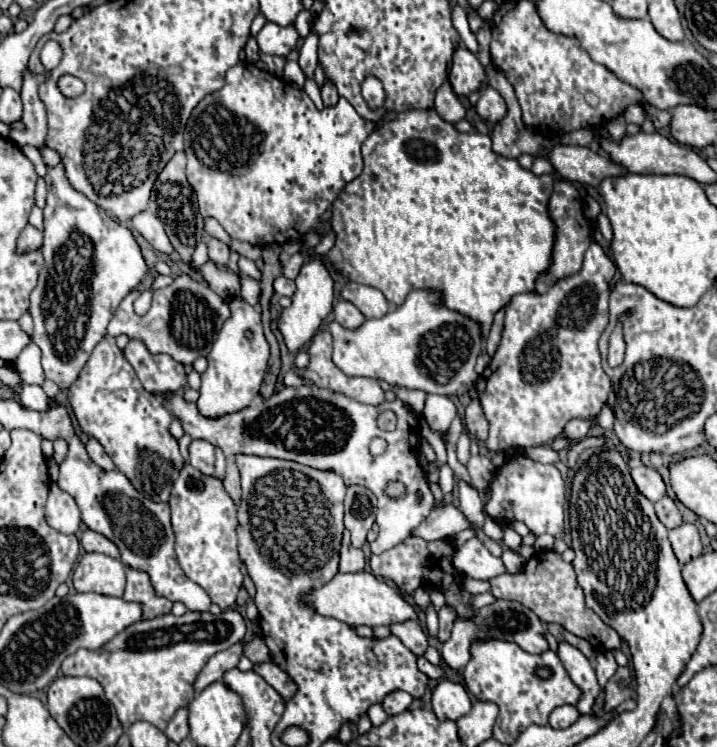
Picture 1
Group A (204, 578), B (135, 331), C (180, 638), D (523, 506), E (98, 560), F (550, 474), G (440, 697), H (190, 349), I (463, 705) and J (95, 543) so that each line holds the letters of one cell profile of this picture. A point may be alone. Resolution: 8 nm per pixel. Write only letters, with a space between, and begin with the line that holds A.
A
B H
C
D F
E
G I
J

